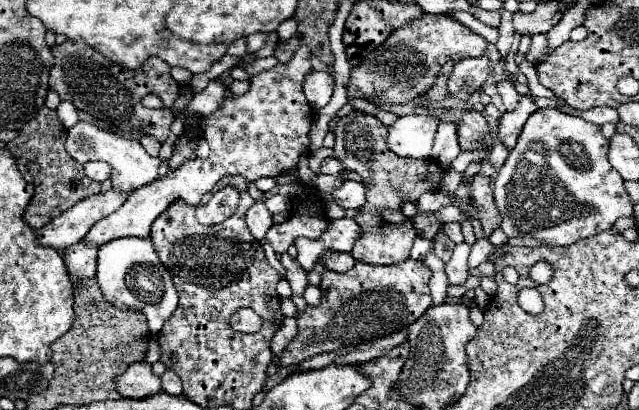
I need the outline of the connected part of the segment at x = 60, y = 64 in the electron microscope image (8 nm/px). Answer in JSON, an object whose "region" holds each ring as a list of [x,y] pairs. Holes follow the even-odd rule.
{"region":[[[64,41],[52,47],[56,63],[50,73],[50,87],[64,99],[70,101],[76,109],[90,113],[102,123],[110,123],[110,129],[124,133],[124,129],[138,129],[144,135],[156,137],[160,143],[166,141],[174,115],[170,111],[172,103],[178,97],[180,85],[170,77],[170,67],[160,57],[148,57],[148,61],[138,69],[124,69],[108,61],[102,53],[92,49],[84,41]],[[148,93],[154,93],[162,99],[164,109],[146,109],[140,99]]]}

